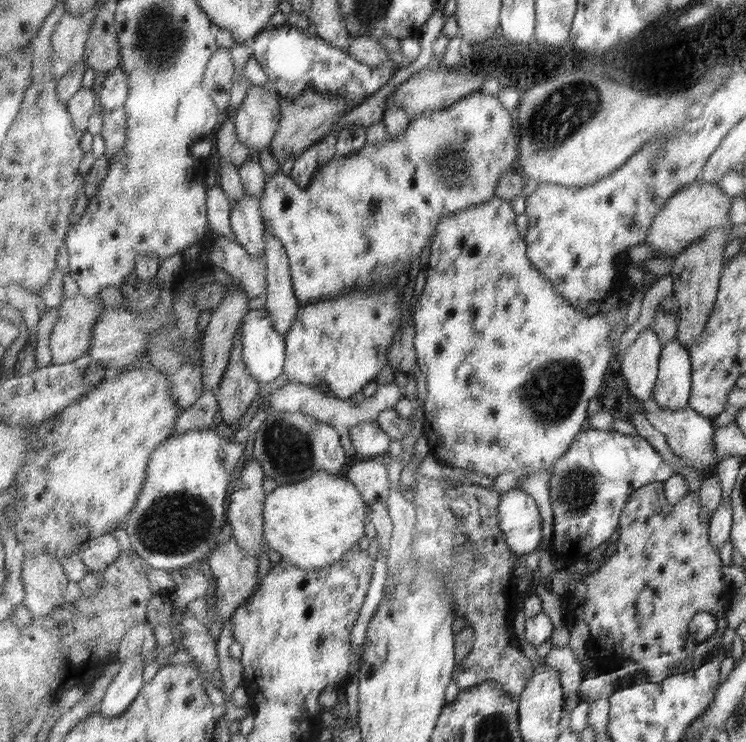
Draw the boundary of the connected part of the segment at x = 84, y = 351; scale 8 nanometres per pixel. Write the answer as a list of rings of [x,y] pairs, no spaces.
[[[79,291],[73,298],[64,299],[58,307],[58,319],[49,340],[49,347],[52,352],[51,364],[67,364],[77,360],[77,358],[81,358],[81,356],[89,355],[95,326],[98,324],[99,318],[102,317],[102,312],[105,309],[101,298],[97,295],[87,297]]]

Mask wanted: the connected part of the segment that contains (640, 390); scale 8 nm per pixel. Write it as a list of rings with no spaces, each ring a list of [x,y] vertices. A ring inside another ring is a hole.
[[[649,326],[649,328],[639,333],[639,337],[629,345],[629,349],[621,356],[623,375],[627,377],[627,389],[631,391],[631,396],[633,396],[635,400],[643,404],[643,408],[649,400],[654,398],[654,388],[658,381],[660,356],[663,347],[663,341],[661,341],[658,331],[656,331],[653,326]]]

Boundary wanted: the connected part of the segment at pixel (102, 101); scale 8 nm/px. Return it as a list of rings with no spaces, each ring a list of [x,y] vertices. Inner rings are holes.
[[[121,66],[109,70],[101,86],[95,88],[98,93],[98,104],[102,114],[124,107],[129,98],[130,78]]]

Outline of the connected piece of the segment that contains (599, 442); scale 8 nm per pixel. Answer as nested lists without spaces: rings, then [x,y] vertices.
[[[593,428],[584,430],[575,439],[571,448],[550,468],[547,499],[551,501],[553,509],[552,556],[574,562],[589,554],[591,550],[599,548],[602,542],[607,542],[615,534],[615,530],[620,528],[620,518],[631,493],[651,483],[669,480],[674,475],[671,468],[673,465],[667,463],[663,455],[643,436],[625,436],[619,432]]]

